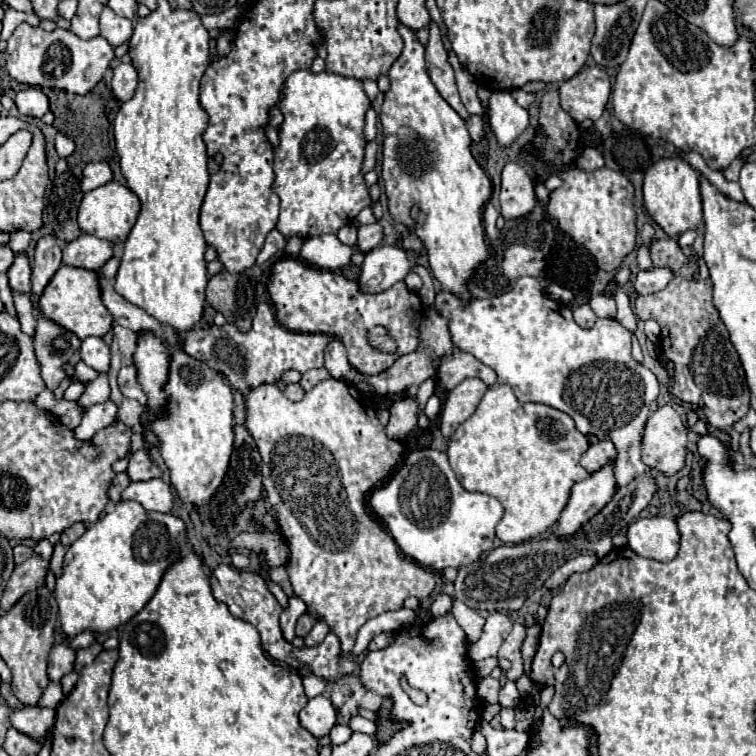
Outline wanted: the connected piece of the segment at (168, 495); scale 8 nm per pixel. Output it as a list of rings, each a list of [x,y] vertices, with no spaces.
[[[162,479],[132,483],[132,485],[128,485],[128,489],[124,489],[122,499],[138,501],[144,509],[162,511],[162,513],[170,513],[174,509],[174,501],[176,501],[172,497],[172,487],[168,483],[164,483]]]

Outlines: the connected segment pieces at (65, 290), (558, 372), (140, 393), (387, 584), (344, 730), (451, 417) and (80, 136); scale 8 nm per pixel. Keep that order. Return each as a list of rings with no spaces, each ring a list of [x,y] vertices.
[[[62,265],[48,287],[44,289],[42,297],[38,299],[40,311],[62,325],[64,329],[76,333],[80,339],[86,337],[104,337],[108,331],[114,327],[114,317],[102,303],[102,287],[100,287],[100,271],[88,271],[88,269],[78,269],[78,267],[68,267]]]
[[[520,277],[512,291],[492,299],[476,299],[470,307],[462,307],[460,299],[450,293],[438,293],[434,307],[448,319],[452,343],[494,369],[498,383],[510,385],[518,401],[550,405],[568,413],[580,433],[612,441],[620,455],[614,463],[616,487],[628,485],[634,475],[648,469],[640,455],[642,431],[650,415],[650,407],[658,397],[658,381],[650,369],[632,357],[632,333],[616,319],[598,319],[592,329],[578,327],[572,319],[572,311],[546,297],[536,277]]]
[[[128,365],[128,367],[120,369],[118,385],[120,385],[120,391],[124,393],[124,397],[138,399],[148,409],[148,395],[144,393],[144,389],[138,383],[138,371],[136,371],[134,365]]]
[[[328,379],[328,381],[322,381],[318,383],[312,391],[308,391],[304,395],[302,401],[298,403],[292,403],[288,401],[280,389],[276,385],[262,385],[260,389],[252,389],[252,393],[246,397],[246,427],[250,429],[256,445],[258,445],[258,451],[262,455],[262,483],[264,483],[264,489],[266,489],[266,497],[268,497],[268,503],[274,507],[276,511],[276,519],[278,519],[278,525],[280,525],[280,531],[282,531],[282,537],[286,539],[288,547],[290,547],[290,561],[286,565],[286,571],[288,571],[288,577],[290,577],[290,583],[292,583],[292,589],[294,589],[294,595],[300,597],[308,611],[306,615],[302,615],[298,619],[298,625],[296,625],[296,635],[298,637],[304,637],[316,621],[326,621],[330,633],[338,635],[340,643],[342,643],[342,651],[348,653],[352,651],[354,647],[354,641],[356,641],[356,633],[358,629],[370,619],[370,617],[376,617],[380,613],[386,613],[386,611],[398,611],[398,609],[404,609],[404,601],[414,595],[418,599],[426,599],[434,593],[436,589],[436,581],[434,581],[434,575],[430,571],[426,571],[424,567],[420,567],[416,561],[404,557],[398,549],[396,549],[396,543],[392,541],[390,533],[384,529],[384,525],[380,525],[380,521],[376,521],[370,511],[368,511],[368,495],[372,491],[372,487],[376,485],[378,479],[384,479],[400,461],[402,461],[402,455],[404,455],[404,447],[400,441],[392,441],[386,437],[384,433],[384,425],[378,421],[370,401],[366,399],[364,393],[360,393],[354,385],[346,383],[346,381],[338,381],[338,379]]]
[[[338,723],[332,731],[330,731],[330,739],[332,739],[332,745],[342,745],[350,739],[352,735],[352,729],[346,725],[346,723]]]
[[[464,379],[448,393],[440,411],[440,431],[446,439],[450,439],[456,427],[462,425],[474,413],[486,389],[488,387],[480,379]]]
[[[100,83],[98,87],[94,87],[88,95],[74,95],[74,93],[68,93],[68,91],[62,91],[62,89],[44,89],[44,93],[48,95],[50,99],[50,111],[56,115],[54,119],[54,127],[62,133],[66,133],[68,137],[74,139],[76,143],[76,149],[74,153],[68,157],[68,169],[78,177],[82,179],[82,169],[88,165],[88,163],[94,163],[98,159],[104,159],[100,155],[100,151],[104,151],[104,147],[108,147],[108,131],[110,131],[110,123],[106,119],[106,113],[104,113],[104,99],[102,97],[108,97],[110,91],[104,83]]]

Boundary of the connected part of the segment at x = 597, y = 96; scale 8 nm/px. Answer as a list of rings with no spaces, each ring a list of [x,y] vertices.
[[[594,65],[584,67],[572,79],[562,83],[560,103],[578,121],[598,119],[610,99],[610,77],[606,69]]]

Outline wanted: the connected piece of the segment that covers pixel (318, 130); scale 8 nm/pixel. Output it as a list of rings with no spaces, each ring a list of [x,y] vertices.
[[[296,71],[286,79],[284,95],[280,101],[280,111],[284,115],[280,137],[280,147],[274,149],[274,191],[280,197],[280,219],[276,229],[286,237],[298,235],[302,239],[336,233],[342,225],[352,223],[354,217],[370,205],[368,187],[360,175],[364,159],[364,121],[370,109],[370,99],[362,87],[360,79],[348,79],[330,71],[312,73]]]

